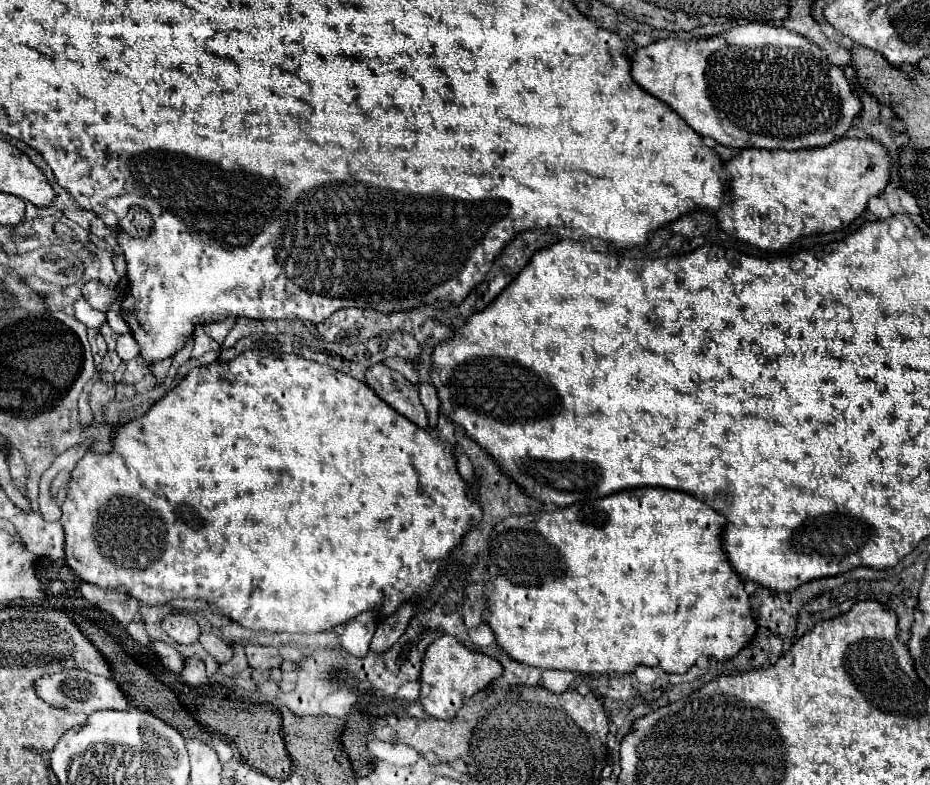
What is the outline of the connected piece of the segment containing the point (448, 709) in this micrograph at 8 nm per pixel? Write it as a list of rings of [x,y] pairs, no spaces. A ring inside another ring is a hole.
[[[443,635],[435,643],[431,643],[423,655],[423,665],[419,675],[421,691],[417,701],[421,703],[427,715],[437,719],[453,719],[467,697],[485,689],[499,675],[501,675],[501,665],[495,659],[479,651],[467,649],[461,641],[457,641],[451,635]]]

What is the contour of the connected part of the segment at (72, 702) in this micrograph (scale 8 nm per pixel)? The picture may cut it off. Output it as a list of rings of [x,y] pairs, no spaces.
[[[63,669],[59,673],[51,673],[47,677],[35,679],[33,685],[39,699],[55,705],[57,709],[67,709],[67,713],[85,713],[91,715],[101,709],[129,709],[125,695],[117,689],[117,683],[107,677],[93,675],[83,669]]]

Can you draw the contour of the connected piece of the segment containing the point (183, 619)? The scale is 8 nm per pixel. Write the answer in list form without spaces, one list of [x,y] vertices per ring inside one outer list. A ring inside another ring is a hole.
[[[173,613],[173,615],[167,615],[163,621],[161,621],[161,629],[177,643],[181,645],[193,645],[201,631],[199,631],[199,625],[197,621],[191,617],[191,615],[183,615],[183,613]]]

